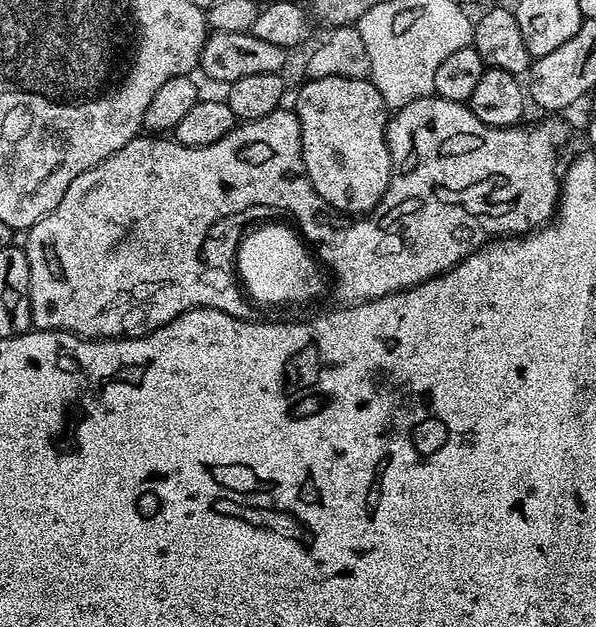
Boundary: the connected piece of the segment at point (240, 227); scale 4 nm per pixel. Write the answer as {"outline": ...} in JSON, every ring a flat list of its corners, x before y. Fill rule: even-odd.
{"outline":[[433,95,430,97,423,97,418,99,414,103,410,103,406,107,395,110,390,117,390,125,393,130,400,129,400,137,393,136,388,142,388,150,392,156,392,178,388,184,388,189,384,193,384,198,377,203,375,209,372,210,370,215,361,216,359,219,353,219,348,215,333,215,326,208,324,200,318,195,318,191,314,191,314,187,308,182,308,178,301,175,302,162,300,156,302,155,302,147,300,146,300,121,297,119,295,112,291,108,281,107,275,109,270,115,266,115,262,119,257,121,245,121,237,124,236,128,231,129,226,135,222,135,222,139,218,139,214,143,209,145,199,145,198,147,186,147,180,144,175,139,169,139,164,135,141,135,135,137,130,143,126,143,126,147,122,147,114,155,107,157,102,163,98,163,94,167,90,167,90,171,82,171,82,175,78,175,78,179,74,179,74,183,70,183,70,187,66,187,66,195,62,195,62,199,58,203,58,207,54,207,44,215,40,221,36,222,31,229,27,230,26,237,28,237,28,245,26,244,26,252,28,254,28,266,30,267,30,311,32,312,32,329,45,329,46,331,58,331,59,333,75,333,76,336,85,339,119,339,122,337,145,337,147,333,152,333,155,329,160,329,166,323,170,323,178,315,182,315,186,311,191,309,201,308,201,275,199,273,199,266,196,262,196,257,204,257,204,261,228,261,228,277,232,277,232,281,228,281,228,285,232,285,232,289,238,289,238,296,240,301,244,303,244,315,242,319,244,321,258,321,265,317,271,319,277,323,295,323,297,321,305,320,306,313,304,308,309,309,309,314,323,315,331,310,341,307,347,307,350,305,361,305,364,301,373,301,379,297,385,297,391,293,401,293,404,289,409,289,415,285,421,285,423,281,428,281,432,277,437,277,439,273,444,273,448,269,453,269,456,264,462,259,466,259,476,249,481,249,483,245,487,245,489,241,493,240,494,235,500,237,510,237,513,235,523,235,525,233,532,232,533,229,541,228,553,220,556,212,556,207,560,199,560,186,562,184,561,178,558,176,558,169,556,173,556,144,560,141,560,129,552,121,544,121,541,125,532,125,529,129,525,127,509,127,506,129,496,129,493,125,487,125,482,123,482,119,478,119,472,114,471,109,467,104,460,104,458,102,447,101,446,98],[256,234,256,237,280,237,280,249,268,249,268,253,260,253,259,257,256,257,256,253,252,253,252,257,248,257,248,253,244,253,240,245,240,241,246,239,246,235],[239,261,272,261,272,265,252,265,252,269,260,269,260,273,256,273,256,277,252,277,252,281,268,281,268,285,272,285,272,289,268,289,268,293,251,293,249,288,242,285,240,282,240,275,238,269]]}

